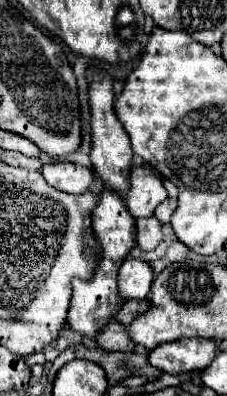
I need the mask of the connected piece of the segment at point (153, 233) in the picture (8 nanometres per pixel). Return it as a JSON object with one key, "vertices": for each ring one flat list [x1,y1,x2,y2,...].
{"vertices":[[154,215,136,219,136,239,142,251,152,251,162,241,162,223]]}

